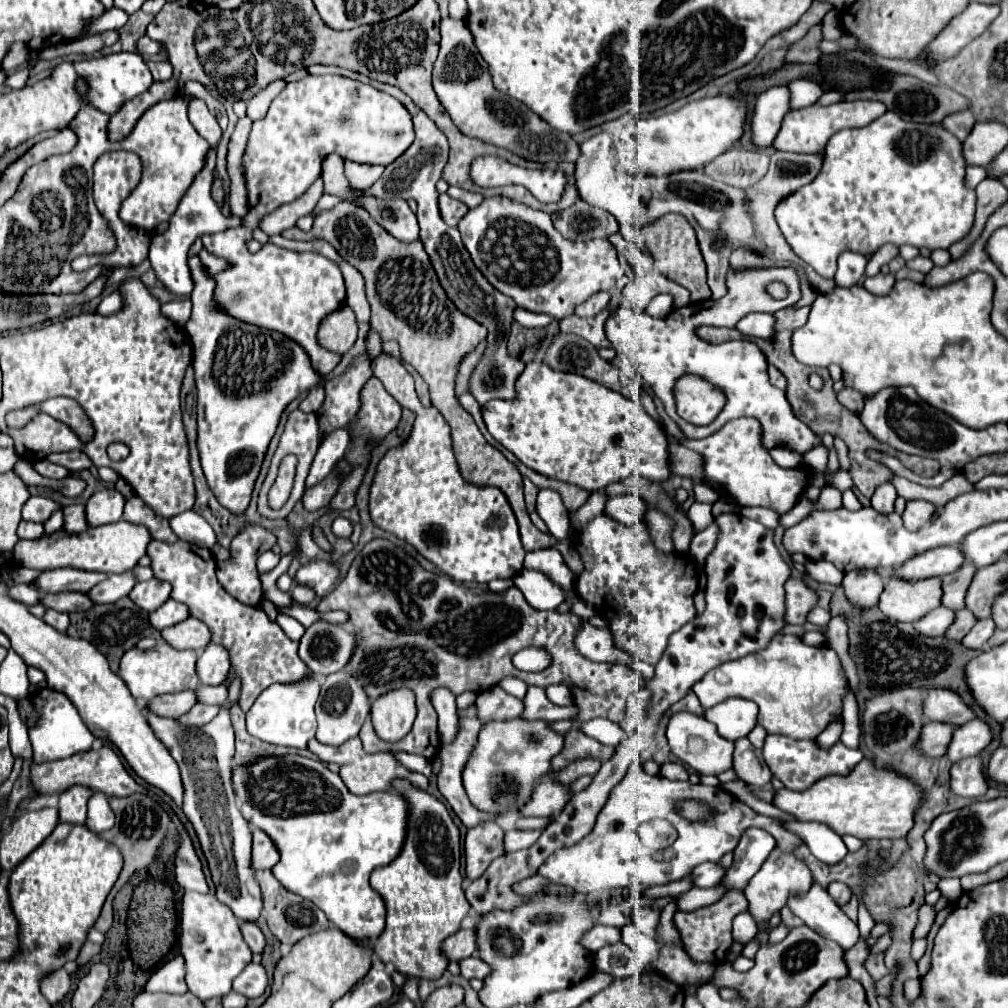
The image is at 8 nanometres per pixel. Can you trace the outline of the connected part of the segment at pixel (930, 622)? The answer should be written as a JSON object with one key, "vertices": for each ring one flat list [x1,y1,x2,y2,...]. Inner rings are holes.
{"vertices":[[938,606,938,608,932,610,926,618,914,622,914,626,916,626,916,630,918,630,920,634,934,634,934,636,938,636,938,634,946,634,946,630,948,630,948,628,952,626,952,622,954,622,954,616,956,616,956,612,954,612,952,608]]}

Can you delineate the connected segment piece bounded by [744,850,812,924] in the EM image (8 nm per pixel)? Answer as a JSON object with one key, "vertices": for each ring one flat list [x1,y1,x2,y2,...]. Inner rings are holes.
{"vertices":[[772,850,772,854,762,864,758,874,754,874,754,878,744,888,744,896,748,898,748,904,750,904,748,910,750,914,754,914,756,922,760,924,762,920,768,920,774,912,782,910,792,892,798,892,798,894,806,892,810,884,812,884,812,874,800,858,796,858,794,854,784,854,782,850]]}

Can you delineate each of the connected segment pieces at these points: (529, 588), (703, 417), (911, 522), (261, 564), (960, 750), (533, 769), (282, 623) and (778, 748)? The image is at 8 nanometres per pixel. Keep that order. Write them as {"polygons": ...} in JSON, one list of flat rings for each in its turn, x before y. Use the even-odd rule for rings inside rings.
{"polygons":[[[524,568,514,578,514,584,522,590,526,602,536,610,556,610,566,600,566,590,538,570]],[[686,376,682,382,678,382,676,390,676,406,678,414,692,422,692,424,710,424,716,416,718,410,722,408,724,398,718,394,718,388,706,386,702,378]],[[910,500,906,504,906,510,902,514,904,526,910,532,920,530,934,514,938,512,938,506,934,506,932,502,924,502,924,500]],[[266,552,266,554,262,554,262,556,258,558,258,570,260,570,260,572,272,570,276,564,278,564,278,554,274,554,274,552]],[[970,720,954,732,954,738,948,746,948,758,952,762,958,762,966,756,976,756,992,742,992,738,992,728,986,722]],[[512,718,512,720,494,720,482,724,472,754,462,770,462,784,470,802,486,814,506,814,512,810,518,812,530,800,534,786,550,772,550,760,556,754,560,754,562,748,564,748,564,736,554,732,546,720],[530,736,536,736,536,742,530,742,528,740]],[[284,614,278,616,278,626,280,626,292,640,300,640,302,634,304,634,304,626,302,626,300,622,296,622,294,618,284,616]],[[768,736,762,752,772,774,790,790,806,790,830,774,848,774,864,758,862,750,850,750,842,742,830,750,820,750,814,740,794,740,788,736]]]}

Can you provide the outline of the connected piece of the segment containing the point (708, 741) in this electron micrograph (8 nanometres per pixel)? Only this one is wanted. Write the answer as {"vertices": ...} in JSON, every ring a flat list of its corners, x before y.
{"vertices":[[678,712,670,718,666,726,666,738,670,744,670,750,674,756,678,756,684,764,694,768,698,774,720,774,728,768,732,768,732,752,734,752,734,742,722,738,716,732,716,726,708,722,702,716,696,716,692,712]]}

